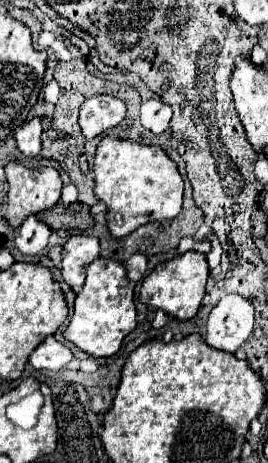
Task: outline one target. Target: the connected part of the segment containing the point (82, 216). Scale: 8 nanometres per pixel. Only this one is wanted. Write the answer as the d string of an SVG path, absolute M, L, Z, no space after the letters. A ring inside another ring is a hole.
M56 203L52 209L46 209L42 213L36 215L38 221L42 221L44 225L48 225L52 231L60 231L60 229L90 229L94 227L94 219L90 215L90 207L84 203L72 203L72 205L62 205Z

